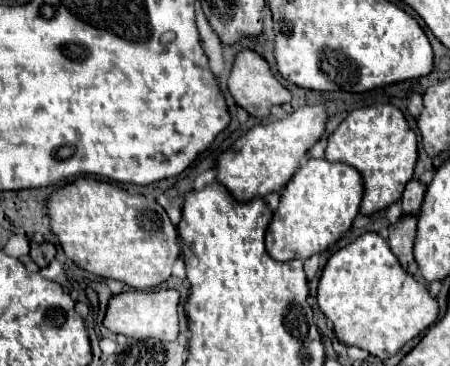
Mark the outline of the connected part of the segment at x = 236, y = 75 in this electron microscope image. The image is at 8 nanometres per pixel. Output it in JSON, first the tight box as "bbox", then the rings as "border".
{"bbox":[227,49,291,119],"border":[[[241,49],[235,55],[233,67],[231,67],[231,73],[229,73],[229,79],[227,79],[227,87],[229,87],[229,93],[233,95],[235,103],[241,105],[247,113],[251,113],[251,115],[255,115],[259,119],[267,117],[273,105],[291,101],[291,93],[275,79],[275,75],[271,73],[267,61],[259,53],[251,51],[251,49]]]}

